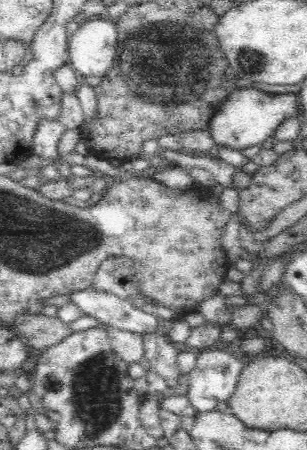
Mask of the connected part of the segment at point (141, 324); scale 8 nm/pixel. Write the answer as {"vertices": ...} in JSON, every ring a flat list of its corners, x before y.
{"vertices":[[87,288,73,292,71,300,80,307,84,315,94,316,98,322,107,326,140,335,155,332,158,326,157,316,136,308,131,300,120,298,113,292]]}

